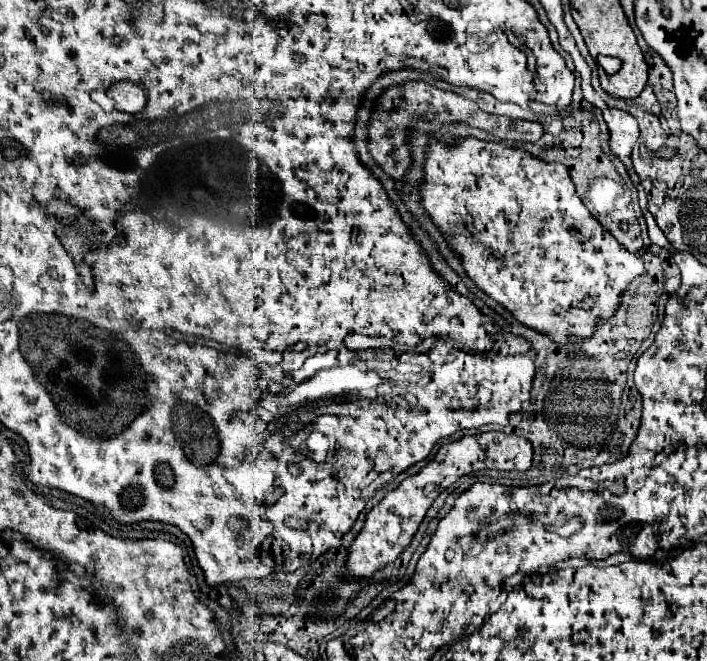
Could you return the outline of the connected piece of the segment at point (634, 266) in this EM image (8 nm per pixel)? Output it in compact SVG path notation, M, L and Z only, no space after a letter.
M466 138L466 140L458 142L456 146L446 146L446 144L432 140L432 144L426 150L426 182L422 186L422 206L430 214L432 222L448 236L448 244L462 256L468 276L486 294L490 294L498 304L502 304L506 310L510 310L514 314L514 318L518 318L522 324L526 324L530 328L536 328L548 336L552 336L556 342L576 342L580 338L592 336L596 320L614 314L614 310L618 306L620 292L628 286L628 282L632 278L636 278L644 272L642 260L638 256L634 256L632 252L628 252L582 204L582 200L578 198L578 194L574 190L570 176L566 174L566 166L542 162L520 148L508 148L500 142L480 142L476 138Z

